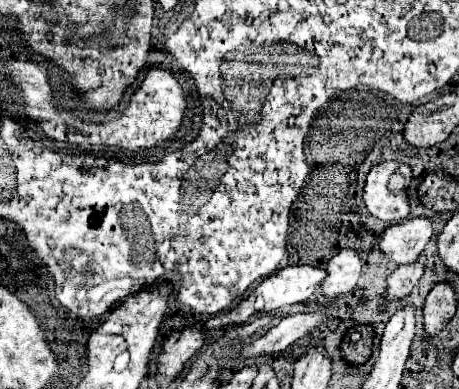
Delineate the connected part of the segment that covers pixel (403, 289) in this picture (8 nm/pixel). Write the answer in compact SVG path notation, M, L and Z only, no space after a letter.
M420 262L396 268L386 280L386 290L382 294L382 300L384 302L404 300L412 292L412 288L418 284L422 274L424 274L424 266Z

